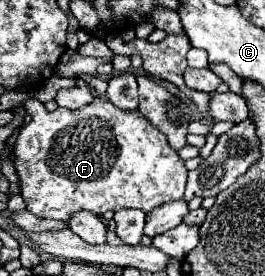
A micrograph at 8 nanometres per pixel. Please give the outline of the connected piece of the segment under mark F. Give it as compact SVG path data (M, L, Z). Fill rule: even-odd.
M30 97L24 103L30 113L30 123L20 127L16 139L16 173L20 177L22 197L30 213L42 219L58 219L68 221L74 211L88 209L96 215L120 209L140 209L144 213L160 207L168 201L176 201L184 197L188 169L184 161L178 157L162 131L158 131L140 111L122 111L112 101L94 97L92 103L78 111L56 109L52 113L46 107Z

